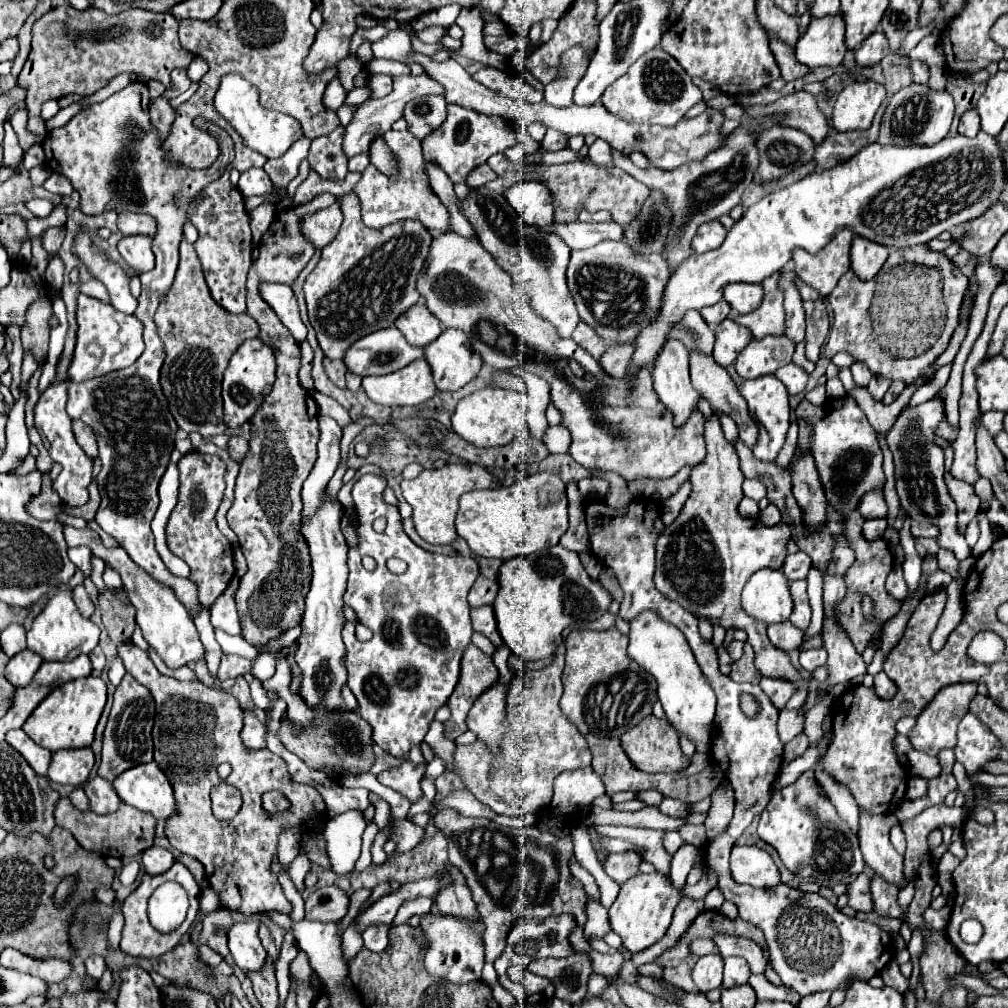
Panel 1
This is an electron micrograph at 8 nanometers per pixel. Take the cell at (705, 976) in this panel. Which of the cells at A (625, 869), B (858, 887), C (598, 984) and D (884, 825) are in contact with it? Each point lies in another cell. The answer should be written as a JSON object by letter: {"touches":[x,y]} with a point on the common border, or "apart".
{"A":"apart","B":"apart","C":"apart","D":"apart"}

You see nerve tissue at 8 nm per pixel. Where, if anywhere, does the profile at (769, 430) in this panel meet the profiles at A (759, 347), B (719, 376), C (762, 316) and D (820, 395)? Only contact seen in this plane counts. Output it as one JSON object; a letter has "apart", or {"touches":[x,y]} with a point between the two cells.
{"A":{"touches":[758,376]},"B":{"touches":[750,415]},"C":"apart","D":"apart"}

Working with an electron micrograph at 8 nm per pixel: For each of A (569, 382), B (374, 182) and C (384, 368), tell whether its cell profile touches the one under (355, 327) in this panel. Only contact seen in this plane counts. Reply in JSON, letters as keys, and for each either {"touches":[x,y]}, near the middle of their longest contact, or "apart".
{"A":{"touches":[424,268]},"B":{"touches":[388,224]},"C":{"touches":[365,335]}}

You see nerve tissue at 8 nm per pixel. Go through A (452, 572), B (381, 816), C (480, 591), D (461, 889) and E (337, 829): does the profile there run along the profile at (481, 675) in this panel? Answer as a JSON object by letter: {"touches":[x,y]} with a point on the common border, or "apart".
{"A":{"touches":[459,672]},"B":"apart","C":"apart","D":"apart","E":"apart"}

